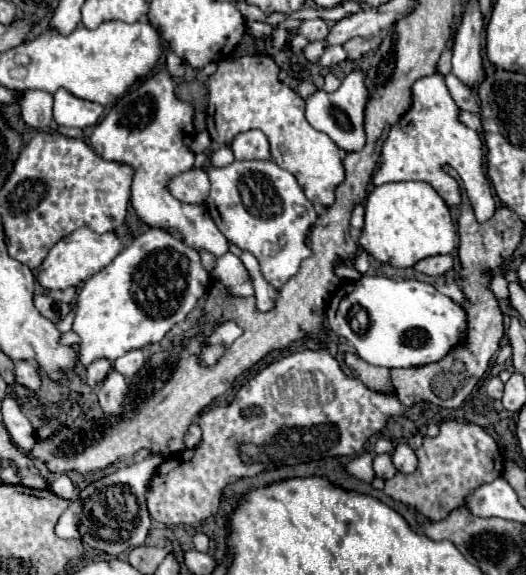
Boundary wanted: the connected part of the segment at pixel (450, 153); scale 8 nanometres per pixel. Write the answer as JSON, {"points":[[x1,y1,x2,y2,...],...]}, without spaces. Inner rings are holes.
{"points":[[444,76,420,78,414,84,412,92,414,92,412,108,408,110,408,114,402,116,402,120,396,126,392,126,392,130,382,146,380,168,372,178,374,186,410,180,428,182,430,172,436,172,438,166,442,166,442,164,450,164,462,178,468,198,480,200,478,220,480,222,490,220,496,210,496,200,492,194,490,180,486,176,486,158,484,158,482,138,478,136,478,132,470,130,468,126,464,126,460,122,460,118,458,118,460,108,452,100,452,96,444,84],[414,162,420,162,420,164,416,166]]}

